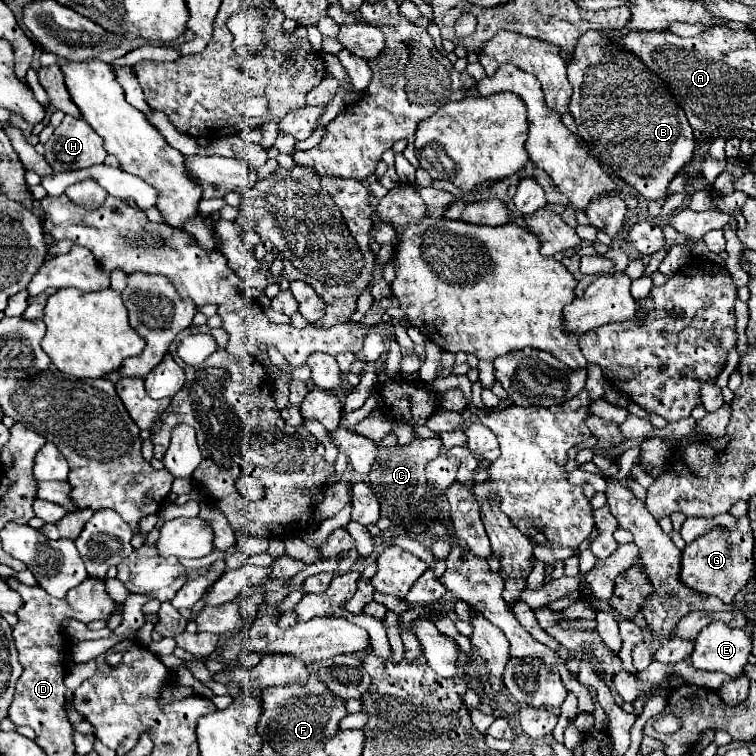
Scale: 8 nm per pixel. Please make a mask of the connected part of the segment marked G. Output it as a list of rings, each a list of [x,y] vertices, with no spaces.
[[[748,517],[738,519],[738,527],[730,531],[730,535],[722,535],[718,529],[698,537],[682,551],[682,567],[680,567],[680,581],[702,595],[712,595],[722,599],[724,603],[732,603],[734,595],[752,579],[754,563],[752,563],[752,527]]]

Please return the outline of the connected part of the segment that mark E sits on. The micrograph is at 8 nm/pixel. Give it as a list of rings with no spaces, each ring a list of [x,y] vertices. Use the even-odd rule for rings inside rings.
[[[716,621],[706,625],[694,639],[690,661],[696,669],[740,675],[748,663],[750,651],[752,641],[744,629],[734,629]]]

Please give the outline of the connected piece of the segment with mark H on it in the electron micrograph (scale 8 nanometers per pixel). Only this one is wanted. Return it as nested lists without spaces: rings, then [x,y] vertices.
[[[66,115],[46,141],[46,161],[54,171],[82,169],[104,163],[106,151],[102,137],[80,117]]]

